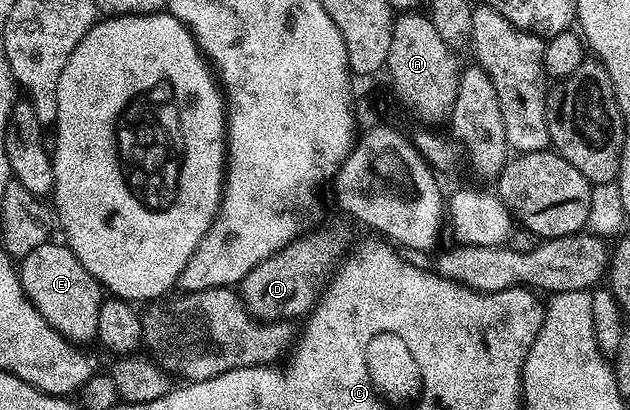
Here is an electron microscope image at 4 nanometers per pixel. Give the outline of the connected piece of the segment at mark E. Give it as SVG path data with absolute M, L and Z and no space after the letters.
M48 242L37 246L37 250L29 250L18 261L19 281L25 294L33 302L35 309L58 330L66 340L72 342L94 341L97 337L97 314L101 314L101 306L105 299L104 289L81 266L81 262L71 253L66 243Z

